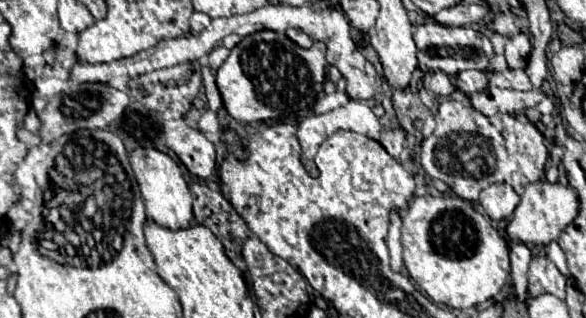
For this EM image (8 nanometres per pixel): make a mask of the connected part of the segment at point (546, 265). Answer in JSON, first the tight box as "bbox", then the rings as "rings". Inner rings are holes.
{"bbox":[527,255,565,299],"rings":[[[535,255],[531,259],[527,279],[529,279],[529,285],[527,285],[529,299],[533,299],[541,293],[547,293],[547,287],[551,287],[551,291],[555,291],[555,287],[561,289],[565,285],[563,275],[559,271],[555,271],[555,265],[545,255]],[[555,277],[557,277],[557,283],[555,283]]]}

